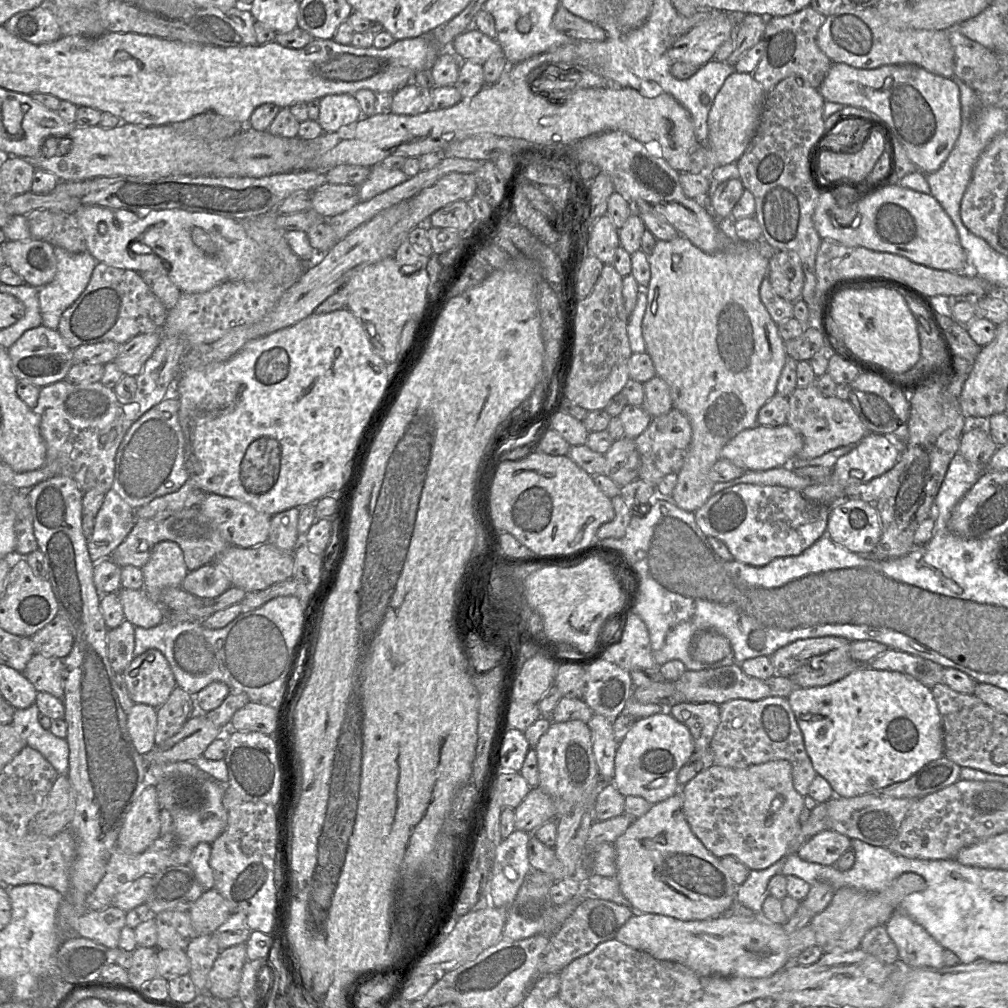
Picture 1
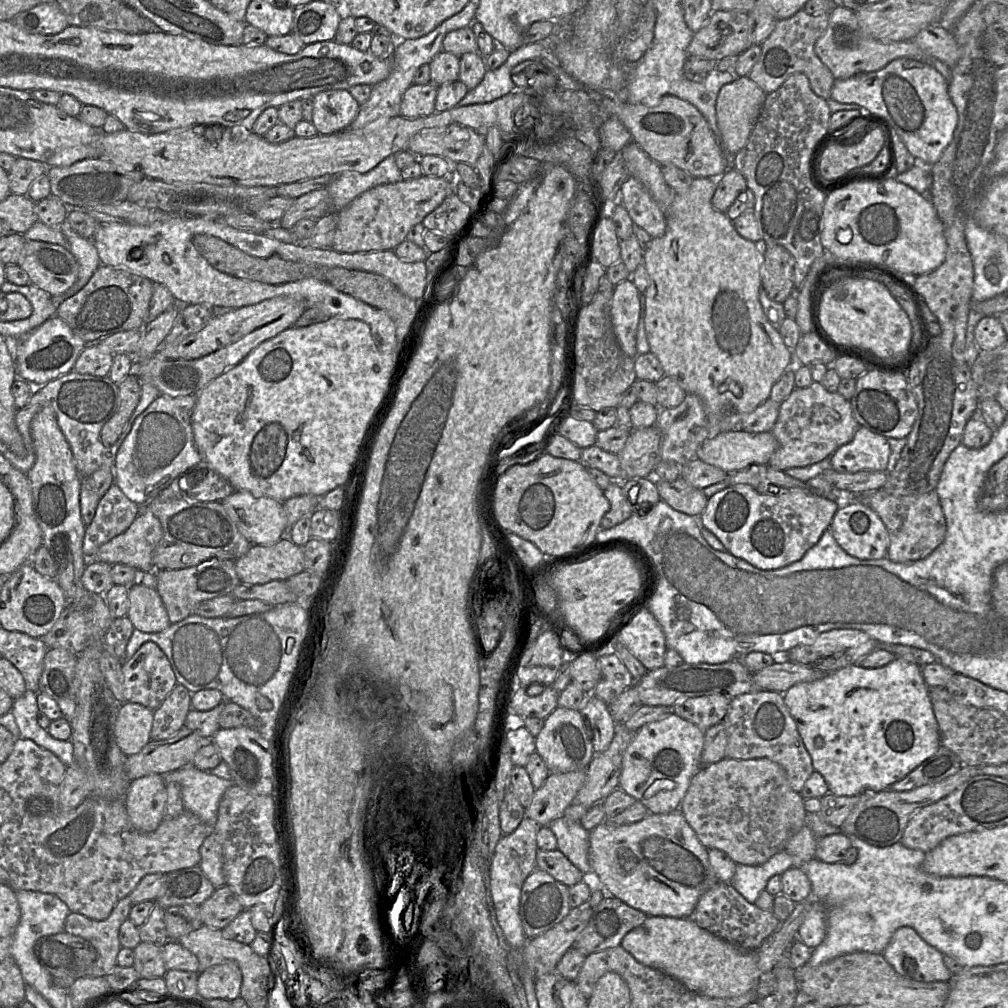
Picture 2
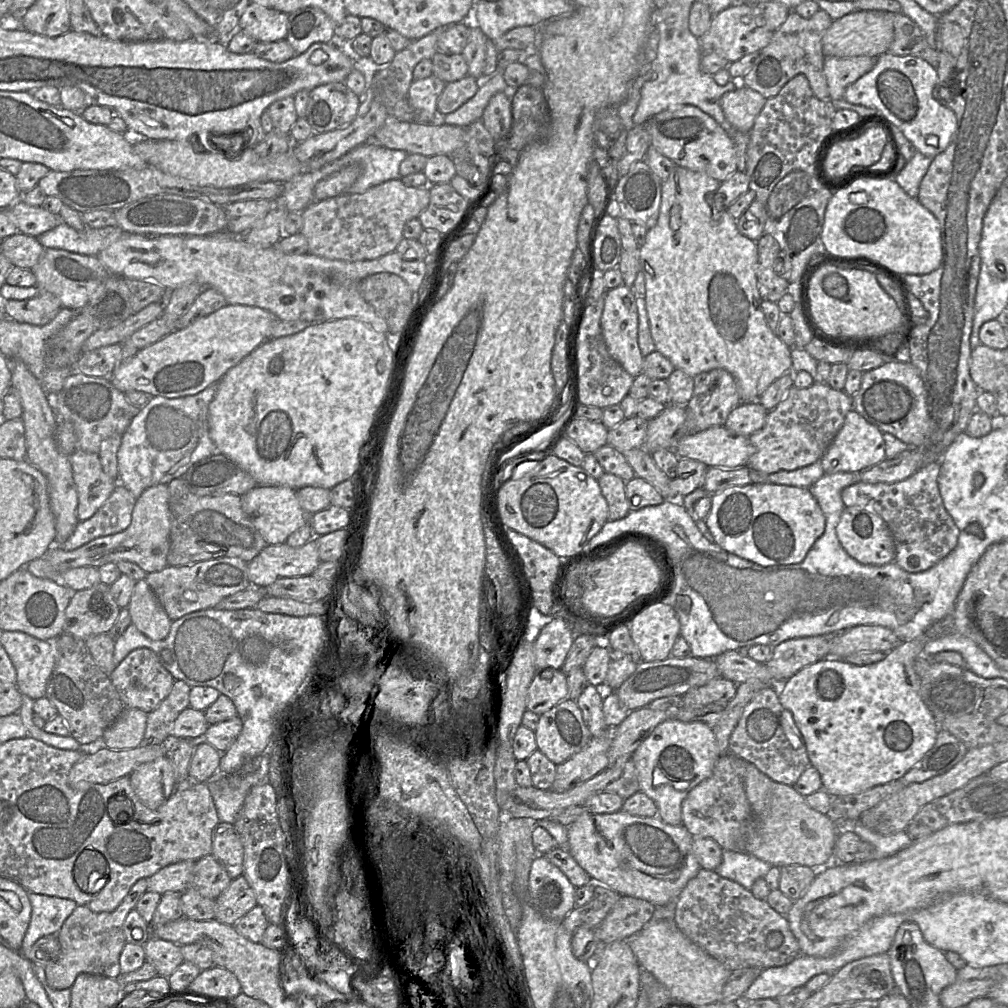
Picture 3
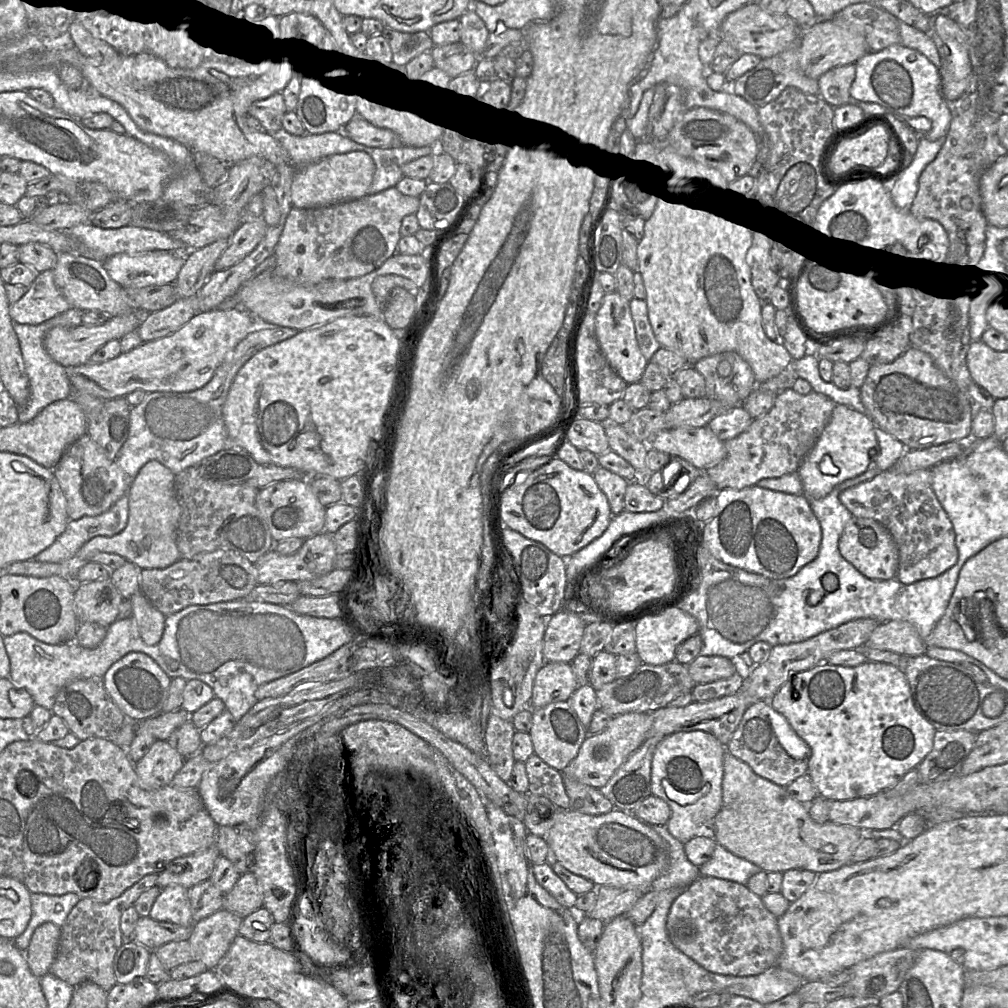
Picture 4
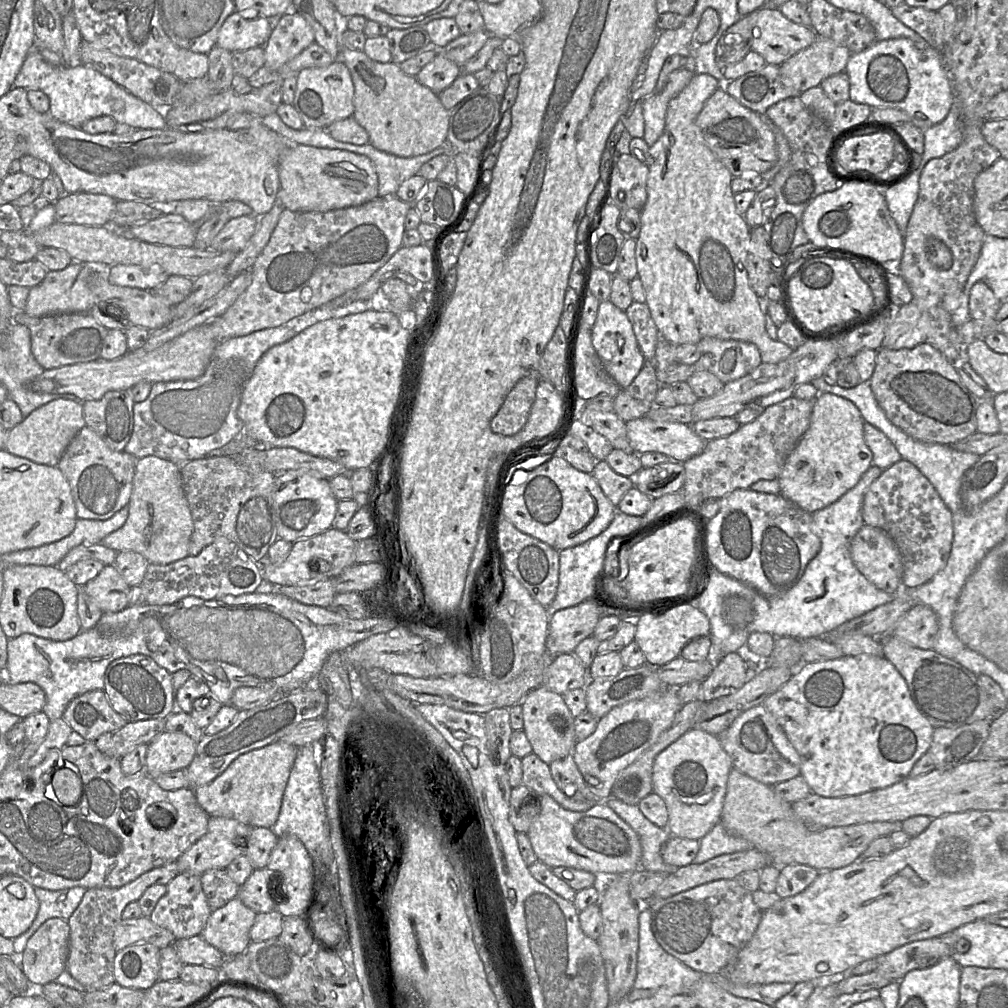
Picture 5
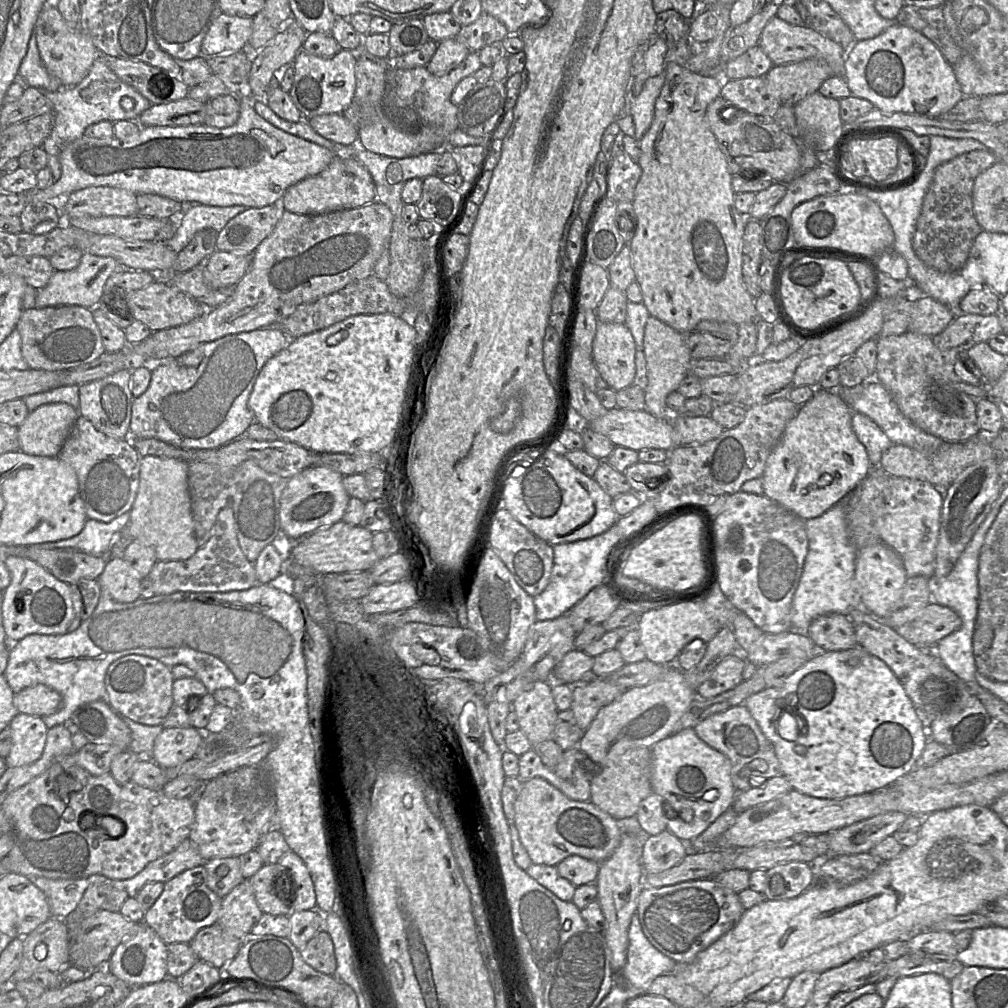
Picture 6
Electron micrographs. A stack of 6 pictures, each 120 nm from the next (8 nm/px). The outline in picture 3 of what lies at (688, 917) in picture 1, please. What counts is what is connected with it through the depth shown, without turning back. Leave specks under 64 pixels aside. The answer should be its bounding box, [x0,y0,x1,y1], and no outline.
[567,810,701,907]

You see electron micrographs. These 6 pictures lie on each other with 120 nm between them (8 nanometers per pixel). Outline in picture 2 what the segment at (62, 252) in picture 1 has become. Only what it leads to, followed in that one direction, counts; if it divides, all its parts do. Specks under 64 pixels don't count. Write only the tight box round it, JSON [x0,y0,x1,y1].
[53,220,100,305]

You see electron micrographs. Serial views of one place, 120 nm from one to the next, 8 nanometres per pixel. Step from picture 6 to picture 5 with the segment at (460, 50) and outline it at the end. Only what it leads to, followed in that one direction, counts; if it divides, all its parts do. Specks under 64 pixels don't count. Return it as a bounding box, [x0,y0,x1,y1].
[417,51,462,94]

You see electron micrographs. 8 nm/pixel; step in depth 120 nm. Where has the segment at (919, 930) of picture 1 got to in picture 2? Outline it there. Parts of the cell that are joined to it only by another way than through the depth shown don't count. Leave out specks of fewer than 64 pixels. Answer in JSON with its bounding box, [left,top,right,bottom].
[883,926,953,982]

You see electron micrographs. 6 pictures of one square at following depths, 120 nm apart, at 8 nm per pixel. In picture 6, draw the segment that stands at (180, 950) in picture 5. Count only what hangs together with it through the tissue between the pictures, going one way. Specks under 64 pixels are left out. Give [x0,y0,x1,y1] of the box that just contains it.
[189,923,244,969]

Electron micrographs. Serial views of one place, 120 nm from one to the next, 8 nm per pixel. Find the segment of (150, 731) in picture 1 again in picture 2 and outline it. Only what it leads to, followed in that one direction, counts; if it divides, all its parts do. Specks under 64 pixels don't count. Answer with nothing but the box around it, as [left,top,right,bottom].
[114,703,153,755]

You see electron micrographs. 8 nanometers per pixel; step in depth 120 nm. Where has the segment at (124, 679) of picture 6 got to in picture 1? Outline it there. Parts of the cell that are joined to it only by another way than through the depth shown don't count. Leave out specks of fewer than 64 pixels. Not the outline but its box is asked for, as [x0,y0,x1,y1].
[122,648,177,708]

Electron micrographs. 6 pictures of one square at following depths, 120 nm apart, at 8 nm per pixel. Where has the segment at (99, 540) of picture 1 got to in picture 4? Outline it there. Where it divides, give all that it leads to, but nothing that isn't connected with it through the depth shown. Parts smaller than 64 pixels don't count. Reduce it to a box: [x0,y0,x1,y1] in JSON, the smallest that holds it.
[33,495,128,563]

